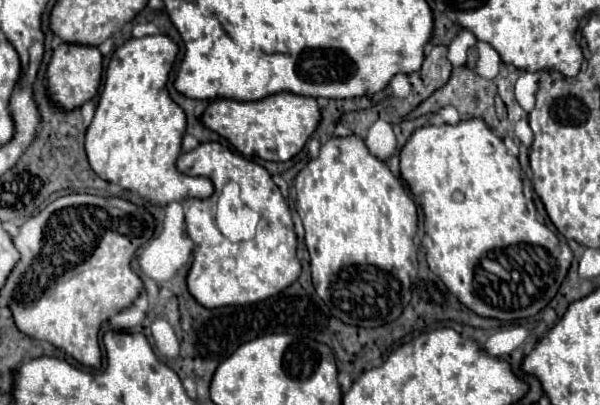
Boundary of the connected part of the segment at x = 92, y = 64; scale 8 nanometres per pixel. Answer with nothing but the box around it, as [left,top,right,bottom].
[47,44,101,112]

